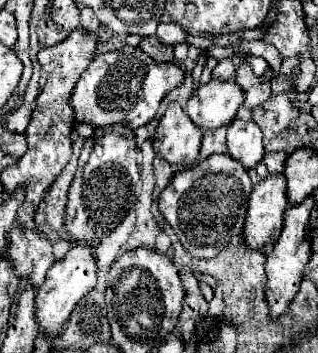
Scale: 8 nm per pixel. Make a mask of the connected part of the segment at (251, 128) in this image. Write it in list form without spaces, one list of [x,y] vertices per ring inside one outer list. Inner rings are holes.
[[[234,120],[228,126],[228,138],[226,138],[228,154],[240,162],[246,170],[256,168],[264,158],[264,146],[262,146],[262,134],[256,122],[248,120]]]

